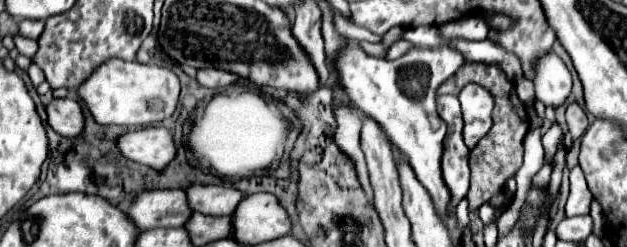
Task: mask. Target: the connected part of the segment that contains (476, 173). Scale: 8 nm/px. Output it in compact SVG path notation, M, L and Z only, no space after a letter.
M470 62L464 64L456 76L446 80L438 94L458 94L468 82L478 82L480 86L488 88L496 100L494 106L494 126L490 132L476 144L474 150L470 150L468 162L470 162L470 190L466 194L468 200L468 210L478 210L484 202L488 202L492 196L496 196L506 180L516 174L516 170L522 166L522 142L528 132L528 116L526 116L526 106L524 102L518 100L514 82L508 80L508 76L502 72L498 64L484 64L484 62Z

